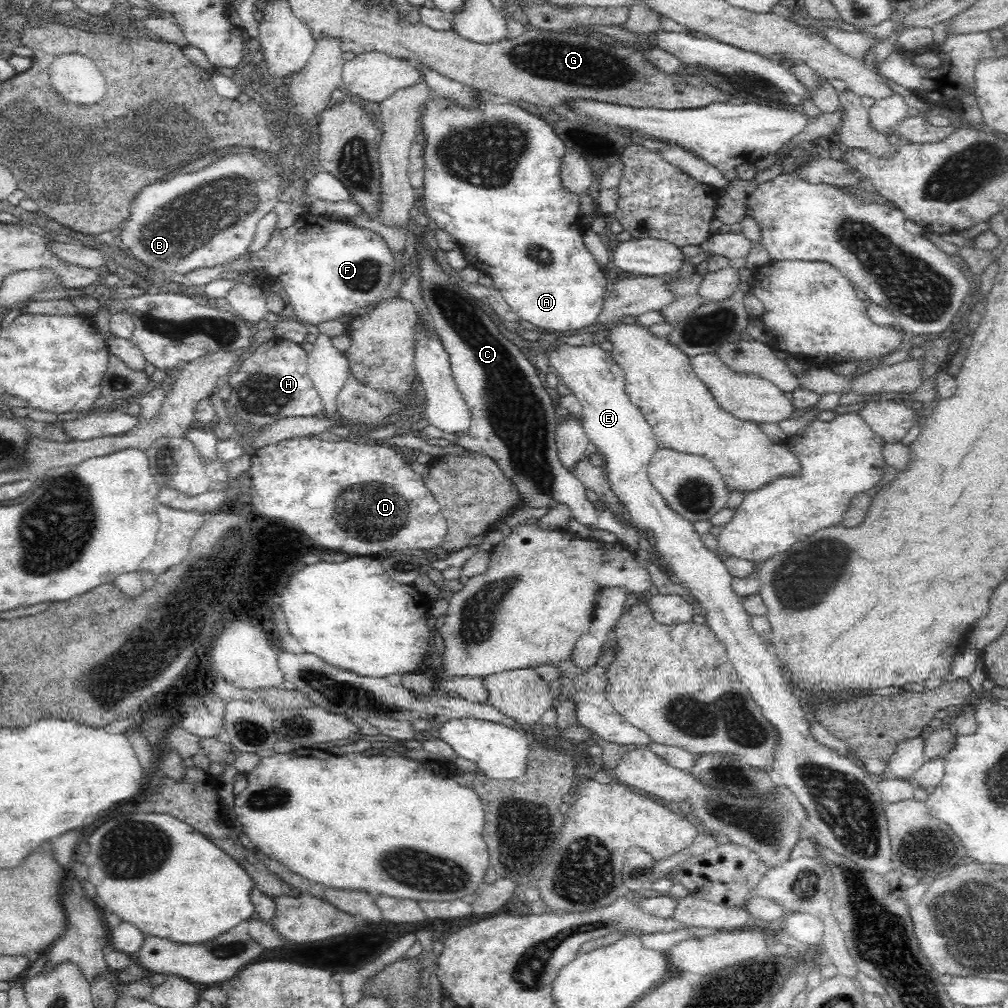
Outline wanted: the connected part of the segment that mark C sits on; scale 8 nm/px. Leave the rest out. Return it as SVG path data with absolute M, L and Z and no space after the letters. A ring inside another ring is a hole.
M420 241L415 245L418 257L418 267L420 268L420 290L430 321L433 323L435 333L442 341L446 352L449 354L453 377L460 391L462 398L468 405L471 412L471 424L466 431L458 433L456 440L458 446L469 448L474 452L487 454L497 460L502 472L514 481L514 486L518 489L520 497L524 499L524 505L530 509L547 507L553 502L566 505L572 511L571 517L575 518L582 526L592 530L603 530L615 534L618 542L633 553L637 553L639 532L635 528L627 528L620 522L616 522L614 516L608 512L599 512L595 504L587 498L585 486L574 476L572 471L566 470L562 461L558 458L558 451L555 441L557 431L556 416L560 411L558 403L554 402L546 391L544 381L537 367L532 365L521 349L506 340L496 324L482 312L482 308L476 303L474 297L459 287L451 283L449 277L436 261L432 254L428 252Z

